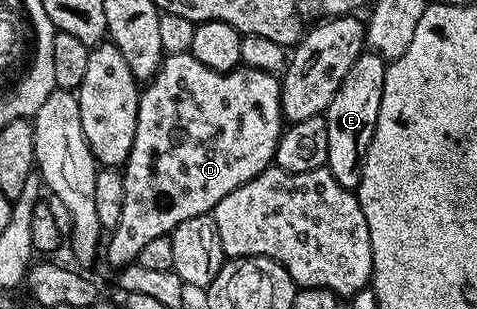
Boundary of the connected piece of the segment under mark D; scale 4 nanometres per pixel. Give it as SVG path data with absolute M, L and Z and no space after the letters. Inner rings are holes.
M190 52L168 54L157 73L140 90L137 99L135 143L123 166L123 215L119 227L108 234L103 249L103 257L109 260L113 271L134 264L139 251L143 251L151 239L172 234L173 229L187 219L212 214L223 195L231 195L231 191L243 187L243 183L270 168L277 156L282 132L281 83L274 74L244 67L219 73L211 67L203 67L203 63Z

